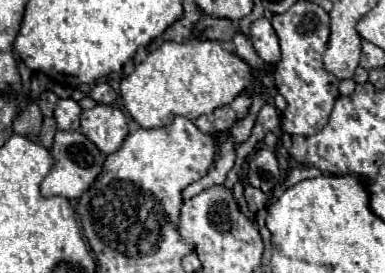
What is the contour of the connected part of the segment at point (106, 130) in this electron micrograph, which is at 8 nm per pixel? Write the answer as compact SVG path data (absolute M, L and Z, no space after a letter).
M94 105L80 115L80 133L86 135L104 155L114 153L128 135L126 117L112 105Z

